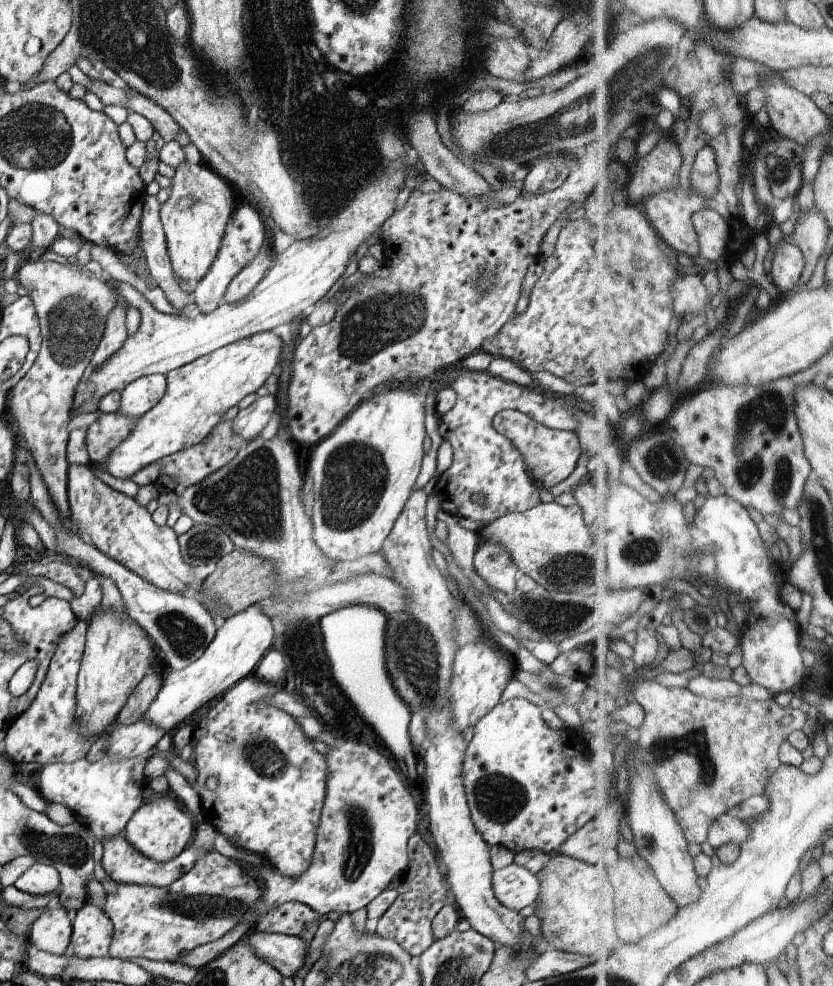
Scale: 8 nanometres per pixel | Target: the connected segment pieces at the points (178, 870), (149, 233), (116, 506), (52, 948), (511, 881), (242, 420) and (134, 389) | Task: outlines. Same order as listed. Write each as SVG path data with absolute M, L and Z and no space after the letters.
M201 820L195 829L195 834L190 844L171 861L159 863L147 856L144 856L139 850L136 850L126 839L123 834L116 835L110 839L105 839L102 844L104 853L102 864L108 876L113 880L115 885L150 885L153 887L167 887L175 880L178 880L187 871L192 870L198 858L208 851L214 850L215 828L208 822Z
M156 195L147 196L139 224L141 230L139 234L139 242L141 244L144 258L146 259L146 264L151 276L158 281L158 286L163 290L165 297L170 304L172 304L173 308L178 311L183 309L183 313L177 313L175 315L182 315L185 314L184 307L191 299L188 298L188 295L175 281L176 278L173 268L171 267L171 260L169 259L169 254L167 251L165 232L163 229L163 224L161 223L160 211L161 204L158 199L156 199Z
M69 463L67 497L71 508L72 526L78 536L94 545L106 556L133 570L149 583L164 591L196 597L203 583L198 582L194 568L181 557L178 537L170 525L158 527L152 515L136 504L132 497L112 489L92 470L90 464Z
M64 907L46 909L30 928L28 937L32 950L60 956L69 953L72 915Z
M514 862L493 871L492 882L496 898L516 912L534 904L541 887L537 875Z
M265 395L255 399L248 407L239 410L233 418L233 429L243 436L243 444L260 433L277 407L278 402L274 400L274 396Z
M155 374L140 377L121 392L118 411L140 417L146 414L163 396L167 387L167 375Z

